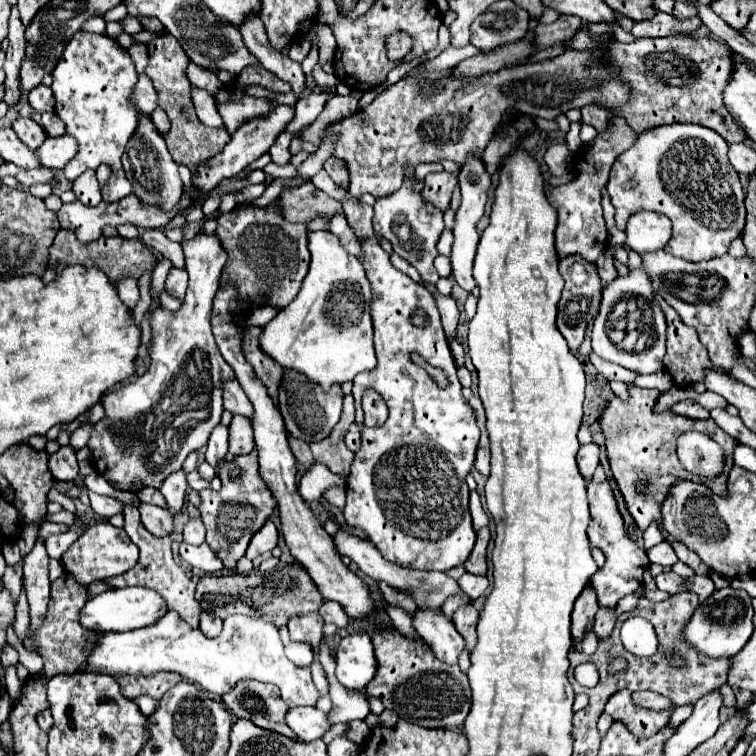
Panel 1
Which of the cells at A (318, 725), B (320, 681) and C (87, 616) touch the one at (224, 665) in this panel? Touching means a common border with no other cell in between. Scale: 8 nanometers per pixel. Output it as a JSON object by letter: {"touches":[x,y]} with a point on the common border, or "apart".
{"A":{"touches":[302,706]},"B":{"touches":[314,682]},"C":{"touches":[132,629]}}

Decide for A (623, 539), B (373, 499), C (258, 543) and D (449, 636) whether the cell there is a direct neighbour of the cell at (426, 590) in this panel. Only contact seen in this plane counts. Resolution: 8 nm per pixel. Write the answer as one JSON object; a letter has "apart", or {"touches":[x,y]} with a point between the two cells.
{"A":"apart","B":{"touches":[401,565]},"C":"apart","D":{"touches":[430,607]}}

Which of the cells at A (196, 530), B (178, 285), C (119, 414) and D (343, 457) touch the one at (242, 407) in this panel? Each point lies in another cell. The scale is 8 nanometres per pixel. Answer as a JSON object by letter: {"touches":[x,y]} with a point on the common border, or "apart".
{"A":"apart","B":"apart","C":{"touches":[222,392]},"D":"apart"}

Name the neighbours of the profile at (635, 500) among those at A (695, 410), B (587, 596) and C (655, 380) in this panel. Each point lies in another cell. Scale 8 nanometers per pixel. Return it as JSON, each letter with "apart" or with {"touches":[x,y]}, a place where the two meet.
{"A":{"touches":[686,416]},"B":"apart","C":{"touches":[647,387]}}

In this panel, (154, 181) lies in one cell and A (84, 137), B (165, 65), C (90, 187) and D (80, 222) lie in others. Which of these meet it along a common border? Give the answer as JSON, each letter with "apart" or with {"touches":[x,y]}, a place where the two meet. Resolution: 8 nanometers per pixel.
{"A":{"touches":[124,153]},"B":{"touches":[169,151]},"C":"apart","D":{"touches":[150,206]}}

